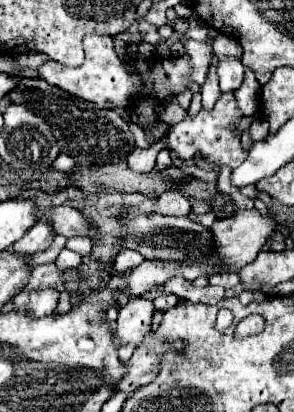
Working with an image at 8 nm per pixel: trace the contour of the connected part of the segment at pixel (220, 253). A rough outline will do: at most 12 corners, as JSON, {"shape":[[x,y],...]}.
{"shape":[[235,210],[215,220],[217,260],[239,268],[277,230],[271,214]]}

